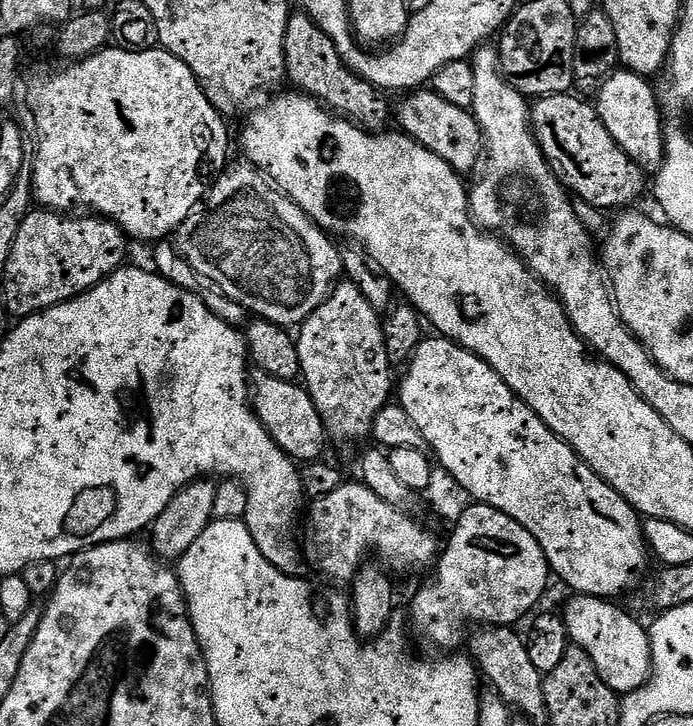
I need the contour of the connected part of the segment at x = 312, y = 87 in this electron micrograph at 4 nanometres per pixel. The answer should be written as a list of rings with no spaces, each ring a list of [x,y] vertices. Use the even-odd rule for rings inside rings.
[[[289,15],[284,39],[284,66],[287,79],[292,79],[294,83],[301,84],[296,86],[323,98],[337,113],[351,118],[365,129],[383,129],[387,125],[384,123],[390,120],[390,112],[387,102],[380,100],[381,93],[369,80],[364,80],[349,65],[348,68],[344,65],[345,57],[311,16],[298,15],[300,16]]]

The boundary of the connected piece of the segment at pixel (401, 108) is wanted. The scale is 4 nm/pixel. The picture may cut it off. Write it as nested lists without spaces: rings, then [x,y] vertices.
[[[412,90],[405,96],[408,97],[397,106],[396,112],[394,108],[394,120],[401,124],[397,125],[404,135],[438,154],[455,172],[467,174],[486,152],[484,131],[475,115],[467,108],[454,106],[454,102],[446,102],[446,98],[431,90]]]

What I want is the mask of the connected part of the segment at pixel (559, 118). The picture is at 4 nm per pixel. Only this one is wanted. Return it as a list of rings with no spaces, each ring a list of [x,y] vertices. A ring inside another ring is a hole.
[[[565,94],[562,96],[541,96],[531,105],[530,123],[532,135],[536,137],[538,146],[542,150],[552,172],[569,193],[581,196],[588,204],[596,208],[620,208],[628,204],[644,188],[646,174],[620,149],[618,142],[610,138],[610,130],[600,121],[600,113],[592,108],[579,95]]]

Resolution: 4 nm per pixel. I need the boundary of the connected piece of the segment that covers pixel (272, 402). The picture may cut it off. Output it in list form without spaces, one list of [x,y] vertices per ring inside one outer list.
[[[264,378],[261,381],[261,384],[257,388],[255,385],[254,388],[254,396],[258,401],[258,415],[269,434],[276,439],[276,444],[297,462],[319,461],[323,457],[320,455],[324,452],[326,429],[308,389],[291,380]]]

